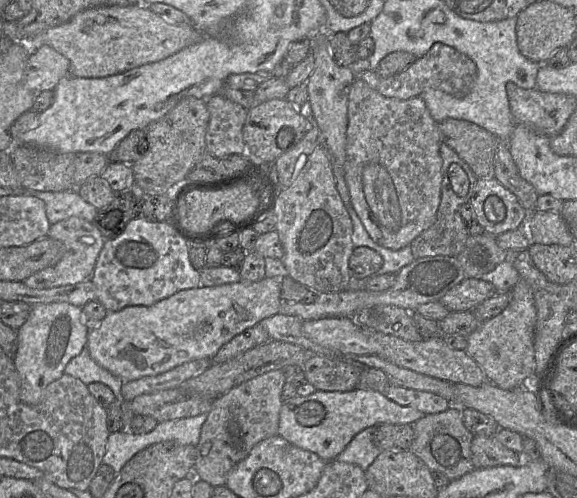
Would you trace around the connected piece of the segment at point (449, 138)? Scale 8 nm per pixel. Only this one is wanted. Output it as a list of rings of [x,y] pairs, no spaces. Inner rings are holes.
[[[448,118],[438,123],[442,141],[467,163],[478,178],[493,178],[494,154],[499,139],[464,120]]]

